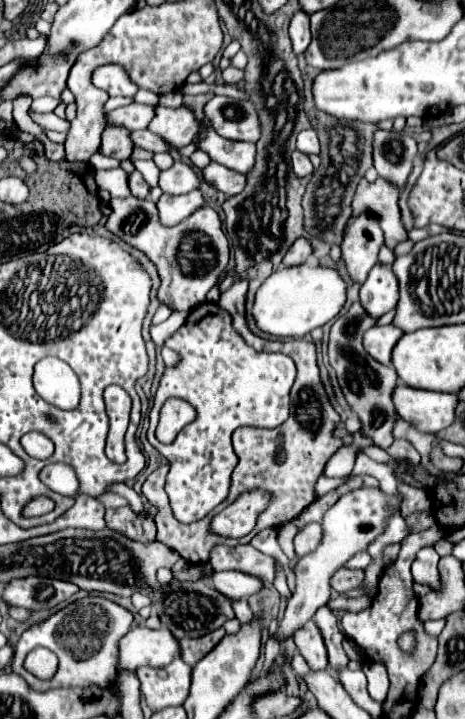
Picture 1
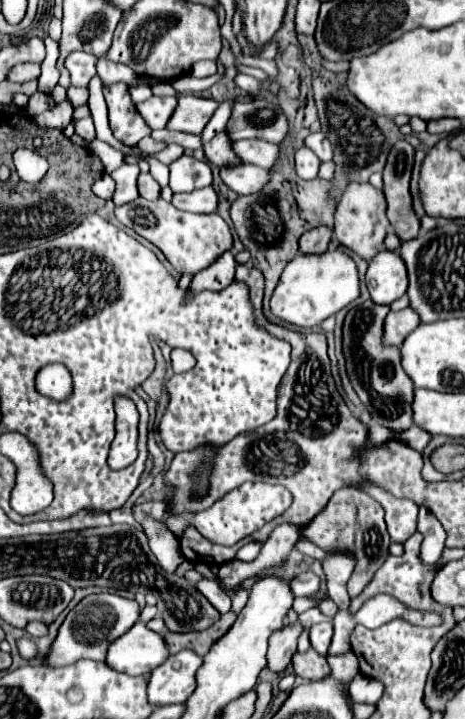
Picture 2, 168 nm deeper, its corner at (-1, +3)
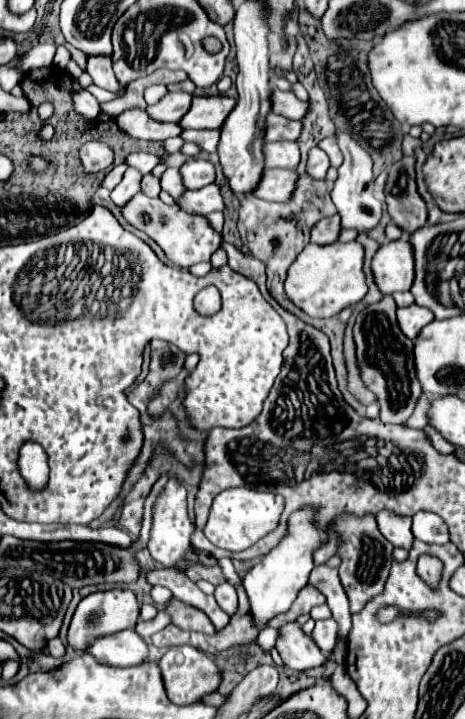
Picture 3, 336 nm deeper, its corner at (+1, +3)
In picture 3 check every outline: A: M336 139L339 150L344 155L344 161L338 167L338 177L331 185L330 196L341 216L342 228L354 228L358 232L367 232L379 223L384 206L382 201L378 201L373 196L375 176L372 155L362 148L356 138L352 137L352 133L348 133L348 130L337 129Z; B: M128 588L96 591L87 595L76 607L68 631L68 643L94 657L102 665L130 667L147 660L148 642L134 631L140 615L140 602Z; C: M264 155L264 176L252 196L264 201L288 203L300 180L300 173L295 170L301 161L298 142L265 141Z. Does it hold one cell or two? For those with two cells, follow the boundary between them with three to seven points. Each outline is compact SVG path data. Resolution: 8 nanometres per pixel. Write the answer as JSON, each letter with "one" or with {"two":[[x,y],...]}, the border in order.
{"A":"one","B":{"two":[[133,629],[125,628],[119,629],[116,632],[97,635],[84,649]]},"C":{"two":[[265,168],[278,167],[294,170]]}}

